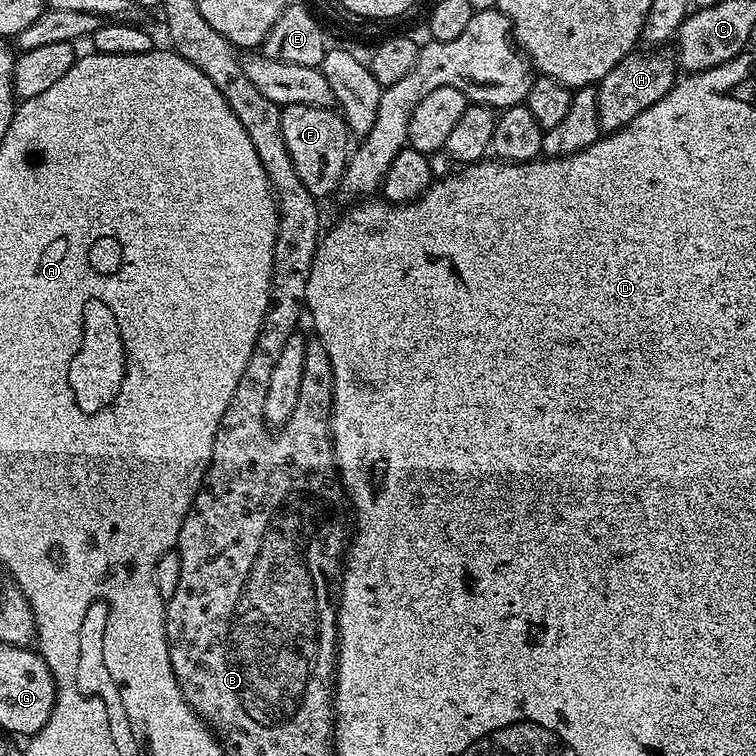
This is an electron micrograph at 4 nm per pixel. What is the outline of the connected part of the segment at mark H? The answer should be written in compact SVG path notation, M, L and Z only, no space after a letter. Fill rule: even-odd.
M633 50L595 85L598 94L598 122L601 133L616 132L625 128L642 110L650 110L654 102L661 100L669 90L676 85L678 79L678 65L671 55L664 50L652 50L647 56L641 50Z

